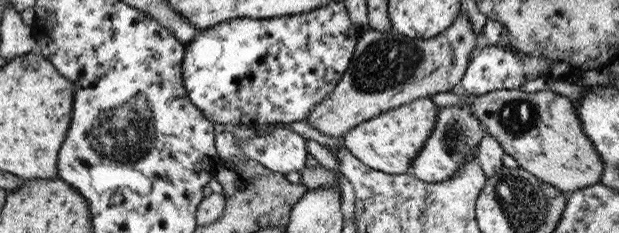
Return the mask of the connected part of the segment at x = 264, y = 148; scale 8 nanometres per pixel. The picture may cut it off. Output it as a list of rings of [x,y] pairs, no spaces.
[[[275,125],[275,128],[268,131],[267,134],[255,135],[245,143],[239,143],[232,132],[224,130],[219,133],[217,145],[222,160],[229,158],[229,156],[235,156],[235,154],[245,154],[247,159],[253,159],[273,172],[286,175],[288,172],[300,172],[305,167],[305,160],[307,160],[307,143],[305,141],[303,136],[291,130],[287,125]]]

